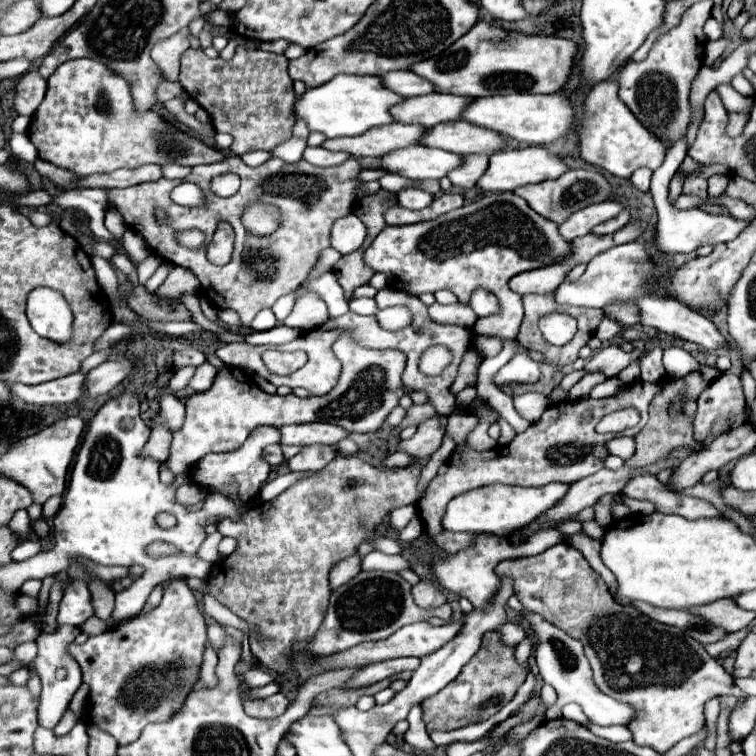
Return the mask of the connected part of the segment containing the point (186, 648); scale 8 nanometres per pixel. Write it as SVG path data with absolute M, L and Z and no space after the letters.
M178 578L170 580L164 586L164 598L158 608L126 620L118 624L114 630L110 628L98 636L92 636L82 646L70 644L68 652L80 664L82 680L90 686L88 712L84 720L94 722L100 730L108 732L118 742L118 746L132 744L146 724L164 722L180 710L186 696L198 682L204 642L206 642L204 616L198 608L194 592L186 584L186 578Z

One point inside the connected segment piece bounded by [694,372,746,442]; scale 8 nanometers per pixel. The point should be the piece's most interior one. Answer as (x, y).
(723, 397)

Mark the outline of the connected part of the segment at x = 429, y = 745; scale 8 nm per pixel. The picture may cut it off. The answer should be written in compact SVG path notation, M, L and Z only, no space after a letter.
M416 706L414 710L410 710L406 720L408 720L410 726L408 726L406 734L404 734L404 742L408 746L412 746L414 750L418 750L418 752L432 752L432 750L436 750L436 744L426 734L424 720L422 720L422 708Z

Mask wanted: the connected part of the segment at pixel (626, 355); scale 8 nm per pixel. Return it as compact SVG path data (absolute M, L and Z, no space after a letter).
M608 346L598 350L584 366L586 372L604 372L608 378L618 376L620 370L624 370L630 362L638 360L642 354L642 348L634 348L632 352L620 350L620 346Z

